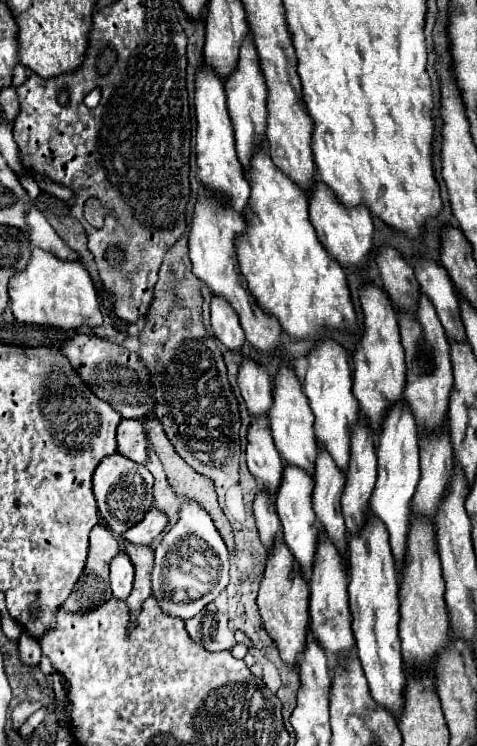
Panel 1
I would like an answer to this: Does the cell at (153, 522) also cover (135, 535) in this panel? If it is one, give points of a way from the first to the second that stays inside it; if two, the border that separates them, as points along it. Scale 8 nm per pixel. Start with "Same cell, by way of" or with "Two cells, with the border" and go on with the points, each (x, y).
Same cell, by way of (144, 527)

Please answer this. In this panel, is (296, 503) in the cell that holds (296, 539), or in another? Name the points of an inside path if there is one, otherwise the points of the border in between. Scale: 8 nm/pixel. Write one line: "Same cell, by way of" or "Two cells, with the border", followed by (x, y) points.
Same cell, by way of (298, 539)

